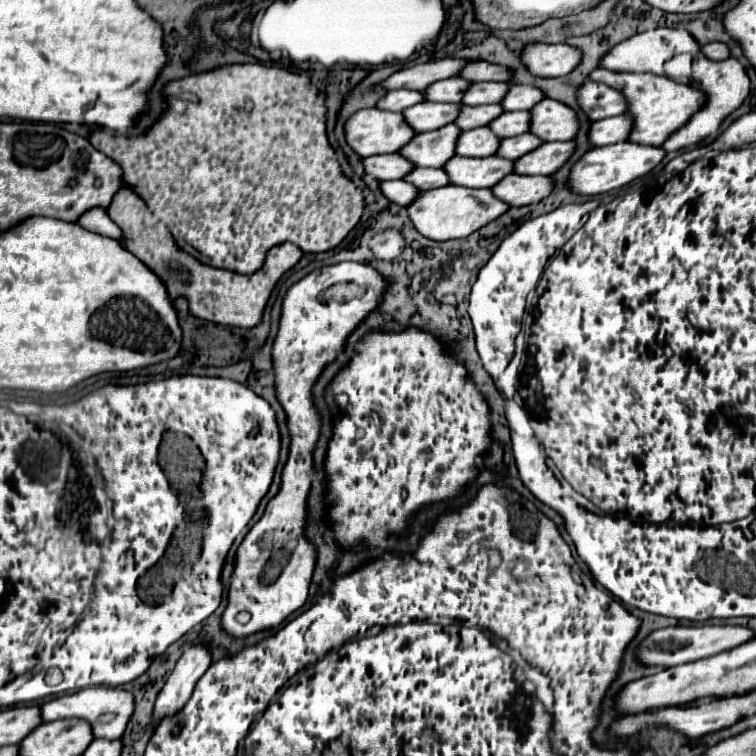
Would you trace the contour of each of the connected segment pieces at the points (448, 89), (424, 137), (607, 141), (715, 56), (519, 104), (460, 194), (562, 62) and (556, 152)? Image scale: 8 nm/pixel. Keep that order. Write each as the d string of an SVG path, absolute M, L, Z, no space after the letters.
M450 77L446 81L436 81L434 85L428 85L422 93L426 93L426 101L432 103L460 103L468 85L470 83L460 77Z
M456 125L418 133L406 149L400 149L400 153L402 157L410 157L416 167L442 167L450 157L454 157L454 143L458 135L460 129Z
M616 115L608 117L602 121L594 121L590 131L588 131L588 141L592 147L602 147L602 145L612 145L626 141L626 133L630 133L630 115Z
M708 43L708 45L702 47L702 55L712 59L712 61L722 61L722 59L726 59L730 55L730 51L728 51L728 47L724 43Z
M512 85L510 93L506 93L506 97L500 101L500 105L506 111L518 111L518 109L528 111L542 99L544 99L544 93L540 89L536 89L536 87Z
M446 185L442 189L430 189L430 191L420 191L416 199L406 205L408 215L412 223L416 225L418 233L422 233L428 239L434 241L448 241L448 239L460 239L468 237L476 229L484 227L486 223L494 221L500 217L504 211L508 211L508 205L498 201L490 189L468 189L468 187L456 187L456 185Z
M534 41L518 51L518 61L534 77L562 77L580 63L580 53L566 43L550 45Z
M542 143L534 151L514 161L514 173L518 175L552 175L574 151L574 143Z

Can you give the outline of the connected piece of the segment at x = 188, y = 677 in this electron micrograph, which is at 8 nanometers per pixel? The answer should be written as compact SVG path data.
M194 645L178 659L172 675L158 693L152 709L150 729L154 731L166 717L176 715L192 695L196 681L210 667L210 649L206 645Z

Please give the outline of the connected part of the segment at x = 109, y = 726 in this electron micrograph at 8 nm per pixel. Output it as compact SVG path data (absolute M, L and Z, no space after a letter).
M90 687L70 695L56 697L44 705L40 705L42 721L56 721L56 719L84 719L92 727L92 735L96 739L120 739L126 729L126 723L134 711L134 697L130 691L110 689L110 687Z

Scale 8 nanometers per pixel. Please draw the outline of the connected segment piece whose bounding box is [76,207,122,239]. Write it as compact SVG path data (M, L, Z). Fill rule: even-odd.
M94 207L94 209L88 209L88 213L84 213L84 217L80 217L76 221L80 227L88 229L88 231L96 231L100 235L108 235L112 239L120 237L120 229L118 225L108 217L108 211L102 209L102 207Z

